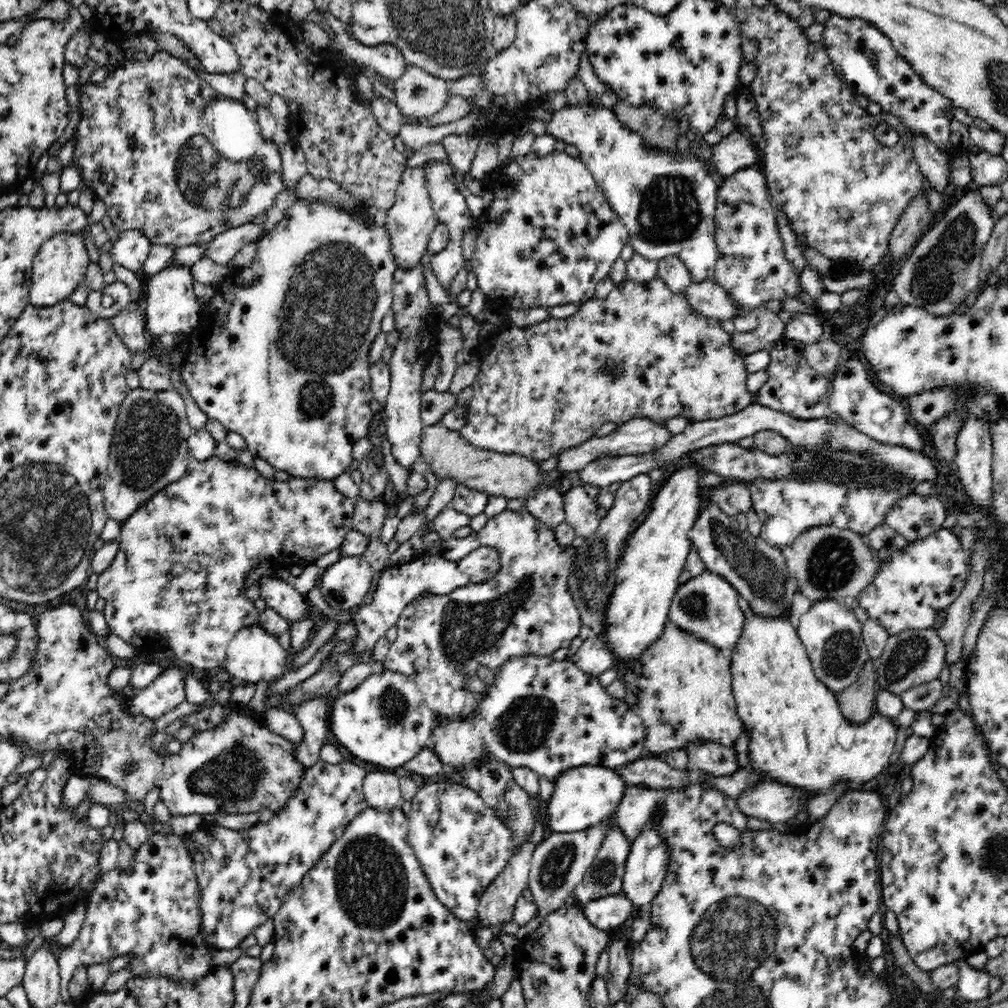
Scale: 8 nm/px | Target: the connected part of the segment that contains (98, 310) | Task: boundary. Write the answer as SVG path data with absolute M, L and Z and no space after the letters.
M115 281L100 290L89 291L85 305L98 318L110 319L124 310L131 300L132 294L126 283Z

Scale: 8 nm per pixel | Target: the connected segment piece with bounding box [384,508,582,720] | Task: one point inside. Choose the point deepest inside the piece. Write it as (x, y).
(527, 609)

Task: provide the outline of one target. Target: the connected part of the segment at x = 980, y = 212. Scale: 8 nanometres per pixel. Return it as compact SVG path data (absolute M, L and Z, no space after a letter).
M980 190L970 191L946 211L943 219L930 225L911 253L900 263L894 278L893 291L900 303L922 308L933 315L950 316L959 304L971 297L980 282L983 251L995 225L990 215L992 210L993 207L982 200Z

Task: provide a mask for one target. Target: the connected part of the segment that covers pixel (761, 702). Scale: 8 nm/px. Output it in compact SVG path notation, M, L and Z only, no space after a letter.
M742 598L740 607L745 610L745 628L736 642L731 656L731 683L733 686L738 717L744 729L750 733L749 764L753 770L763 772L768 781L795 786L814 797L828 794L838 780L847 780L861 788L864 783L878 776L890 765L894 752L898 727L879 713L875 713L865 724L846 721L841 713L837 698L814 674L812 664L798 630L790 622L790 613L780 617L758 617L750 611L750 605Z

